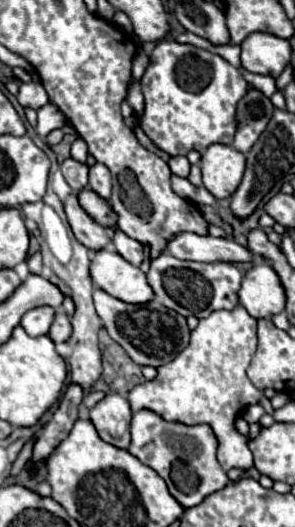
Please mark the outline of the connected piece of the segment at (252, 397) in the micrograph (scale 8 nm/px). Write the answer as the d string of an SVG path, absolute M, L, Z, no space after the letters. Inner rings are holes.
M236 306L234 310L212 312L208 318L202 318L198 322L198 326L192 330L188 346L172 362L158 368L158 376L154 380L148 380L148 382L136 386L128 394L128 402L132 406L132 412L148 408L170 422L182 422L182 424L190 424L190 426L200 424L200 422L210 424L212 430L216 432L216 438L220 444L218 446L220 466L226 472L232 468L240 468L246 472L254 466L252 452L248 450L246 438L234 430L234 420L236 420L236 416L240 416L244 412L244 408L248 408L250 404L256 404L262 396L262 392L246 376L246 368L248 368L254 352L256 352L256 320L244 308Z

